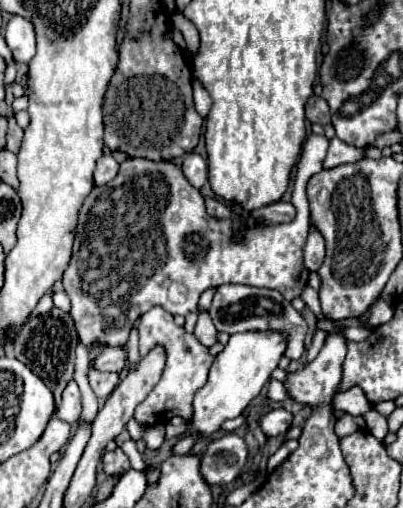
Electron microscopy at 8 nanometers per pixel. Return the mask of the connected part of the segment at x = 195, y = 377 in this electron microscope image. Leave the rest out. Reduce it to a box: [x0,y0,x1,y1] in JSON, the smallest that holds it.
[135,307,213,425]

